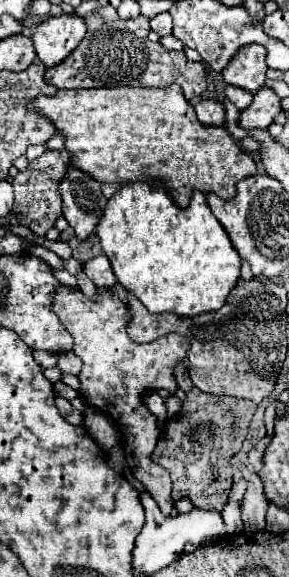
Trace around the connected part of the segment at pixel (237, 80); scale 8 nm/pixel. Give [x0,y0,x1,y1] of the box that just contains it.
[222,44,266,94]

